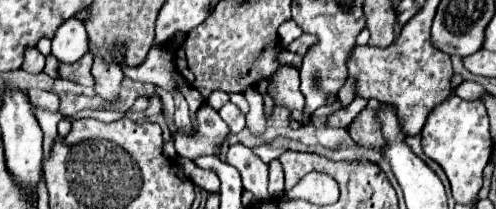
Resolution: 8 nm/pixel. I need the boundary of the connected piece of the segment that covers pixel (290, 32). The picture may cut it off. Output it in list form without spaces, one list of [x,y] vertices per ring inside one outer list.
[[[294,20],[286,21],[278,28],[279,40],[284,48],[287,48],[293,40],[302,34],[302,29],[294,22]]]

